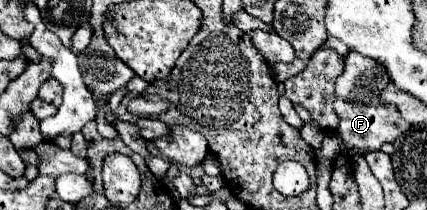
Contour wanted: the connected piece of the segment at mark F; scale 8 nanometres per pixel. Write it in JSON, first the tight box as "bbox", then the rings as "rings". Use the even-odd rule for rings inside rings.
{"bbox":[333,50,411,154],"rings":[[[353,50],[347,54],[345,72],[337,80],[337,98],[333,106],[339,116],[337,132],[343,144],[349,146],[353,154],[365,154],[371,150],[379,150],[385,142],[395,142],[403,132],[407,132],[407,128],[411,128],[411,124],[401,118],[399,110],[393,104],[377,102],[381,90],[387,84],[389,84],[389,76],[381,64]],[[361,100],[369,100],[369,102],[361,102]]]}

